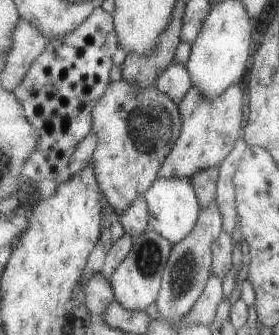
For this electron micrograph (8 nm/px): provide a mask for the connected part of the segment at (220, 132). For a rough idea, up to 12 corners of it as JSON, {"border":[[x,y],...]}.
{"border":[[193,85],[181,136],[158,177],[219,167],[244,133],[246,93],[216,100]]}

